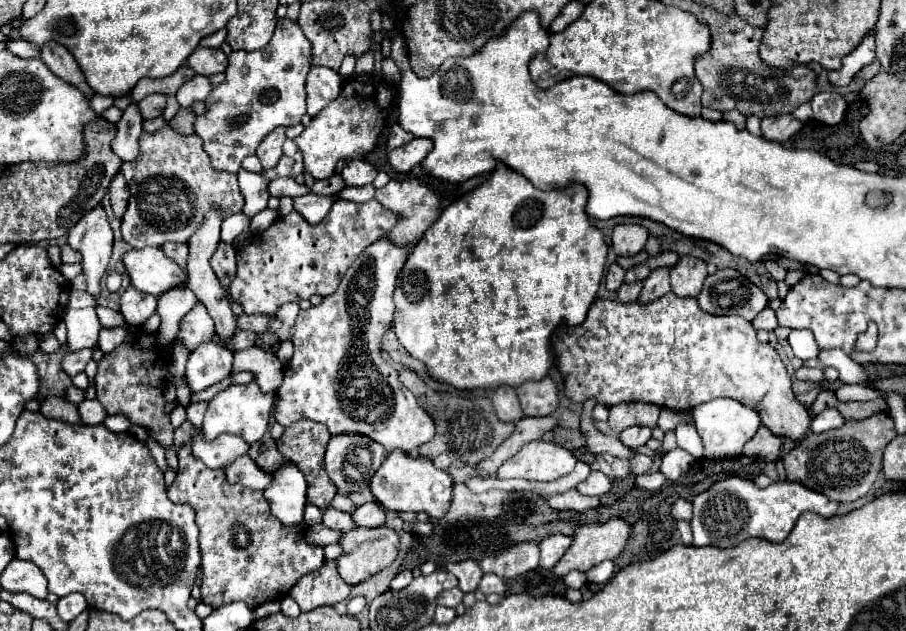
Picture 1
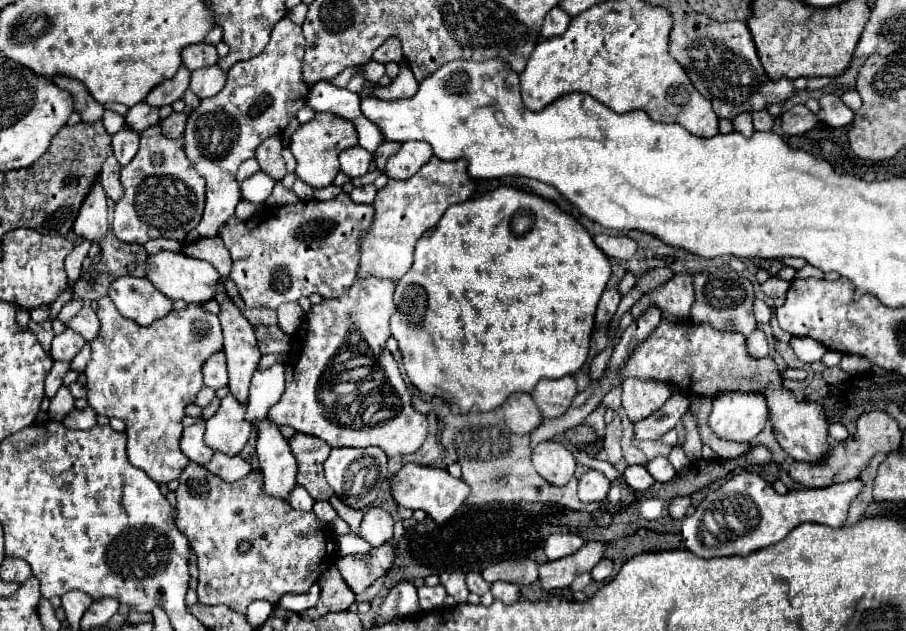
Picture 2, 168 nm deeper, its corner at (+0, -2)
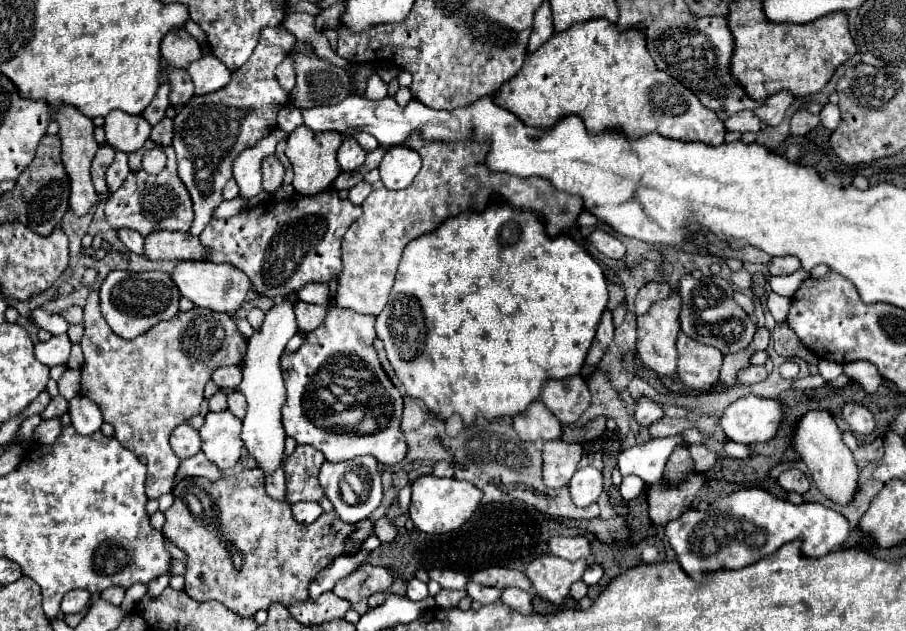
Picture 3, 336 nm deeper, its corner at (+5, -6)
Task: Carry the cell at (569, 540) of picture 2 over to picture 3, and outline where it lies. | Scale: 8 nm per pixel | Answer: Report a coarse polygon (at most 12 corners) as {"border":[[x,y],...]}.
{"border":[[553,536],[549,552],[569,562],[587,558],[591,548],[581,536]]}

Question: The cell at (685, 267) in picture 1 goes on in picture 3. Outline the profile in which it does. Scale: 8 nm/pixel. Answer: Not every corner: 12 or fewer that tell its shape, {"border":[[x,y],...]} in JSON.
{"border":[[675,290],[637,318],[637,352],[661,376],[677,372]]}

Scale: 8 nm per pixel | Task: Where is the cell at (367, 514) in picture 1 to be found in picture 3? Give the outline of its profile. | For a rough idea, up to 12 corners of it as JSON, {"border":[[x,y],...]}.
{"border":[[389,518],[375,522],[375,536],[381,542],[391,542],[397,528]]}

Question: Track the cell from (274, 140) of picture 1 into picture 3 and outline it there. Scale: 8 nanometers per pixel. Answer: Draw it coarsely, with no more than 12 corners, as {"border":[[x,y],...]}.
{"border":[[263,160],[263,190],[275,192],[283,182],[283,164]]}

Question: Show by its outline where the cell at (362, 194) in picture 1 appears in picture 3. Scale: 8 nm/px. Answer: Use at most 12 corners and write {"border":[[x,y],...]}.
{"border":[[359,182],[349,190],[349,200],[357,206],[373,188],[369,182]]}

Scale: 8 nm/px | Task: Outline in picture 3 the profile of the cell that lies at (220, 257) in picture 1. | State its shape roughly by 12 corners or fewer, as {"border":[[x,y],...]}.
{"border":[[155,230],[145,238],[149,260],[201,260],[199,238]]}

